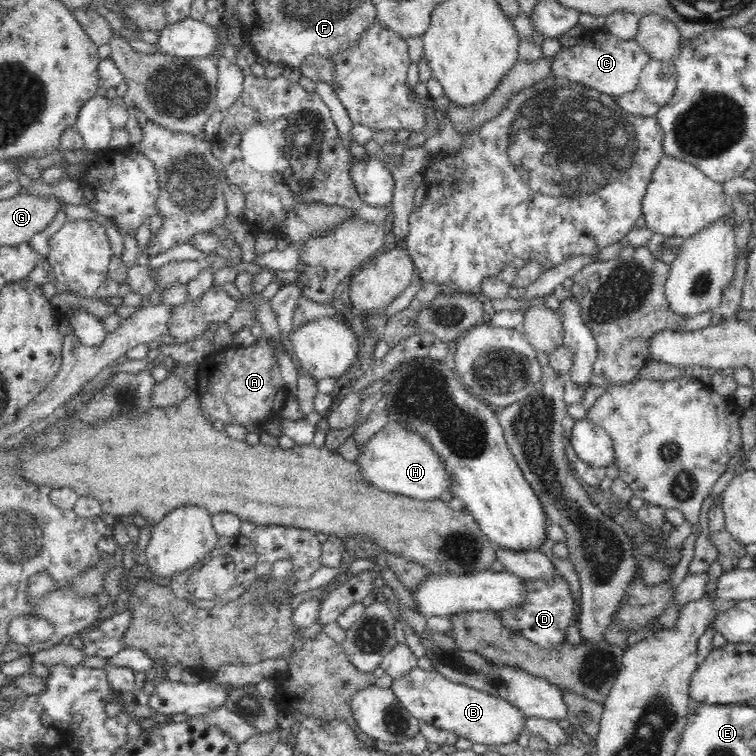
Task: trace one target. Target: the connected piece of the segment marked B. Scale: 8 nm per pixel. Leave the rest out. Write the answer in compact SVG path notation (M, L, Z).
M413 668L406 676L395 679L392 690L409 714L428 724L454 732L473 744L501 745L518 740L527 730L526 716L516 705L500 696L448 680L438 671Z

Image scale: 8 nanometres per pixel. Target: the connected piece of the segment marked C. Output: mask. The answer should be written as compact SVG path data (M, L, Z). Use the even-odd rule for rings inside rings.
M590 29L578 46L560 50L552 60L551 76L582 84L615 99L639 88L640 74L651 57L635 39L619 40L605 29Z

